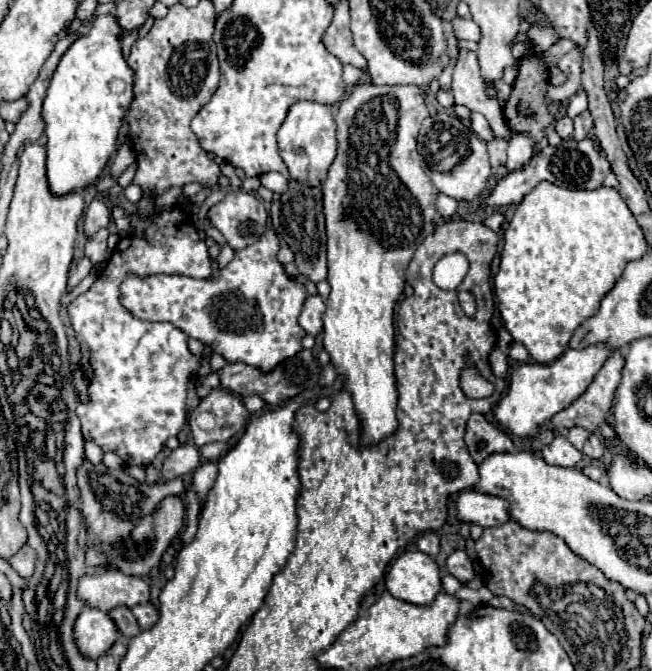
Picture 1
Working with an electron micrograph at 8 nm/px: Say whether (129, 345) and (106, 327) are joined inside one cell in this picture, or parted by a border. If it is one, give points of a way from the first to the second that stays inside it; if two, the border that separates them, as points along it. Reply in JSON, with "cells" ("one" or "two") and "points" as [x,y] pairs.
{"cells":"one","points":[[107,338]]}

